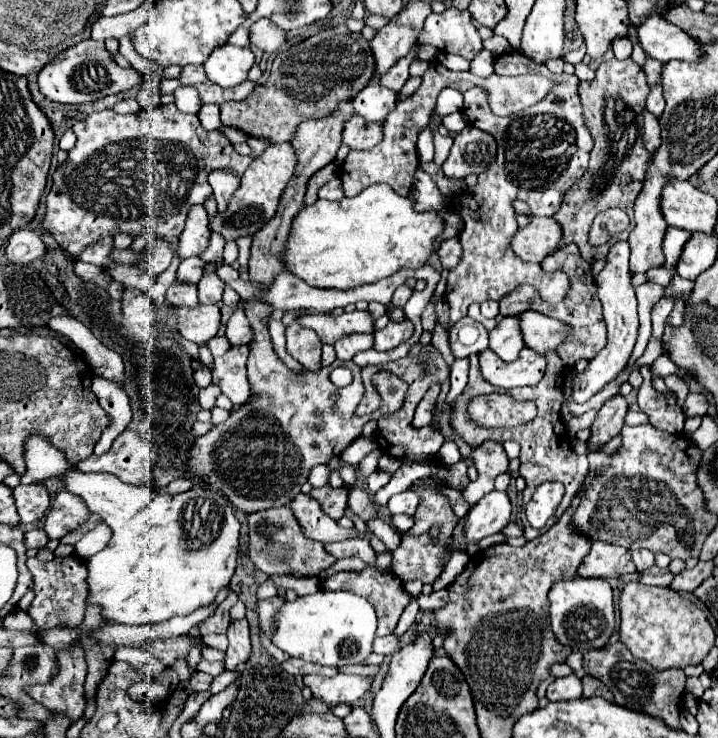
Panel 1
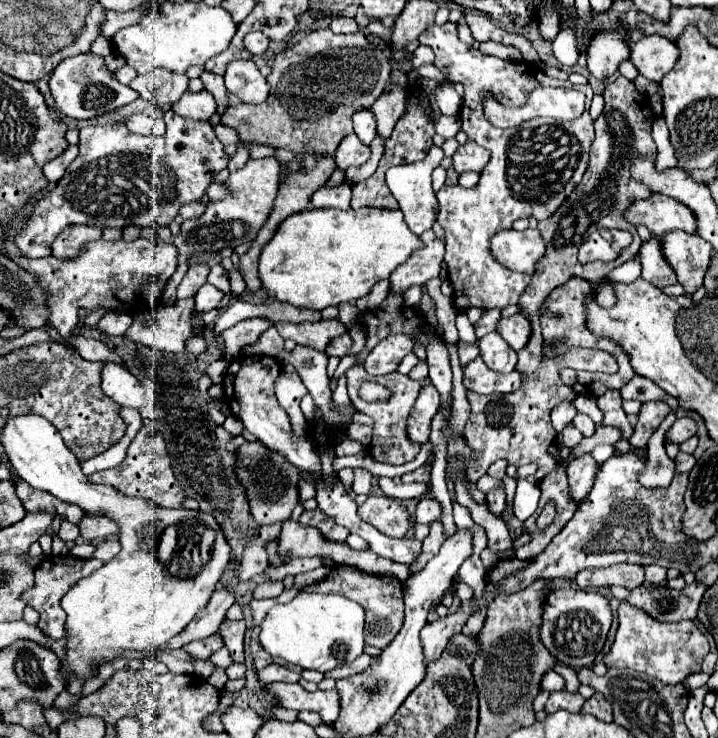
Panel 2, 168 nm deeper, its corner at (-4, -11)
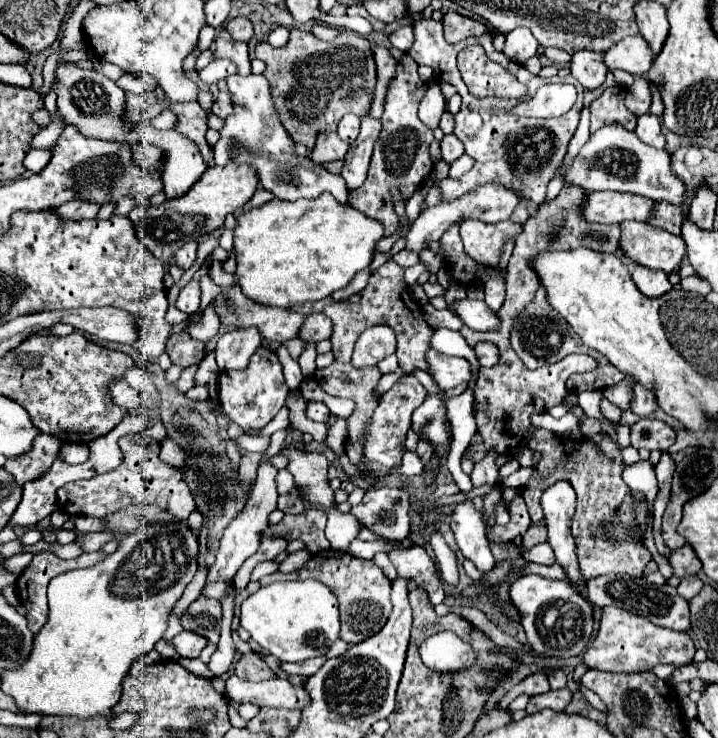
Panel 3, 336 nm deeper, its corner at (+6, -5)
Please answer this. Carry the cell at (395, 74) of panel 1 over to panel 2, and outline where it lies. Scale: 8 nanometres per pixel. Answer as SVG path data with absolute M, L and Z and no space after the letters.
M395 88L393 92L385 92L373 106L371 112L377 120L377 136L387 140L397 124L397 120L405 112L405 88Z

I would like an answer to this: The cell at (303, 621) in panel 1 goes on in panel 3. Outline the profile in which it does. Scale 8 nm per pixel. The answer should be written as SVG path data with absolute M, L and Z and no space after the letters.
M291 580L291 582L273 582L269 586L261 586L255 594L247 596L241 604L239 614L241 626L251 634L251 638L269 654L283 662L303 662L309 658L325 656L335 640L339 640L339 606L333 592L317 582L317 580Z

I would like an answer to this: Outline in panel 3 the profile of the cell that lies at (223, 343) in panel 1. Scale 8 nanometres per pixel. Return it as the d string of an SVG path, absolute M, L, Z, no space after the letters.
M189 366L189 370L183 370L183 372L181 372L179 384L177 384L181 392L187 392L189 388L195 386L195 374L197 374L197 370L199 370L199 366Z

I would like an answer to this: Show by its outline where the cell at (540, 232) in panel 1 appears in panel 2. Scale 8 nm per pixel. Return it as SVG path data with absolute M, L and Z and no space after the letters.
M513 228L501 230L489 240L489 248L493 258L499 260L499 264L523 274L533 274L537 260L545 252L543 238L537 230L531 228L523 232L517 232Z

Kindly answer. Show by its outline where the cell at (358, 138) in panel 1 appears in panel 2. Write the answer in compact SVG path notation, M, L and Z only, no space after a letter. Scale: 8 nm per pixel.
M349 134L345 140L341 140L341 144L335 150L335 164L341 170L347 170L349 166L361 166L369 160L371 150L369 146L365 146L361 140L357 140L355 134Z

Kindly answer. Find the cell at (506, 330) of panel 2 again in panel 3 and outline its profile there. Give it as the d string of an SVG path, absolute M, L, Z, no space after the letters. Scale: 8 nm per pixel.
M459 300L451 306L451 310L455 314L461 316L461 320L473 328L473 330L479 330L479 332L491 332L491 330L497 330L501 320L497 318L497 312L493 312L483 300Z

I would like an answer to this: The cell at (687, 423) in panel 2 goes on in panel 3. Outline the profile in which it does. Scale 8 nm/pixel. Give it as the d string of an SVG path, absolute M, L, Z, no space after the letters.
M641 418L631 426L631 446L647 450L667 450L675 442L675 430L663 420Z

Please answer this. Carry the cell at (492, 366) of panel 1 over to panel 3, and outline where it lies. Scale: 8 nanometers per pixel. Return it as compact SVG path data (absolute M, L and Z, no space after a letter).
M437 350L427 352L431 374L441 390L455 388L457 384L469 384L473 380L473 368L465 358L447 356Z

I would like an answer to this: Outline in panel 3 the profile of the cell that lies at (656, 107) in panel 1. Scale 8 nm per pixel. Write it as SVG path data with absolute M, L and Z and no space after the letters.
M643 114L637 118L635 134L653 148L665 148L665 136L661 132L661 120L655 114Z

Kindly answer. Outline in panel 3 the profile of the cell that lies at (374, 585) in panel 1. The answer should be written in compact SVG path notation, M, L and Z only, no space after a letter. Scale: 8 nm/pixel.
M329 548L329 550L323 550L321 554L313 554L311 560L301 570L287 574L287 576L277 572L273 576L263 578L261 584L265 586L275 580L305 580L305 578L323 582L337 596L341 612L343 612L343 620L341 620L341 638L343 640L357 644L357 642L363 642L365 638L371 638L385 626L385 622L391 614L391 600L389 600L391 580L385 578L383 570L379 566L375 566L373 560L361 560L347 552L337 552L337 550Z

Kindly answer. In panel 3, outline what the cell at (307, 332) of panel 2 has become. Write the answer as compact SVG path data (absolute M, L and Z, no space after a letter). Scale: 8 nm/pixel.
M235 284L235 286L229 286L229 288L223 288L223 292L215 298L215 308L217 308L217 314L219 314L219 320L225 324L225 326L235 326L235 328L249 328L249 326L255 326L261 330L263 338L267 340L275 340L275 342L287 342L287 340L293 340L297 338L303 322L305 322L305 316L303 314L297 314L297 312L291 312L289 308L275 308L275 306L261 306L261 304L255 304L251 298L245 298L245 294L241 294L241 288Z

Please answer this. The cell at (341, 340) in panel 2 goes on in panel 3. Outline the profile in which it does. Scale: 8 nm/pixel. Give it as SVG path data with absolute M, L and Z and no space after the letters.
M309 314L299 338L305 342L321 342L321 340L329 340L333 334L333 324L325 314Z

